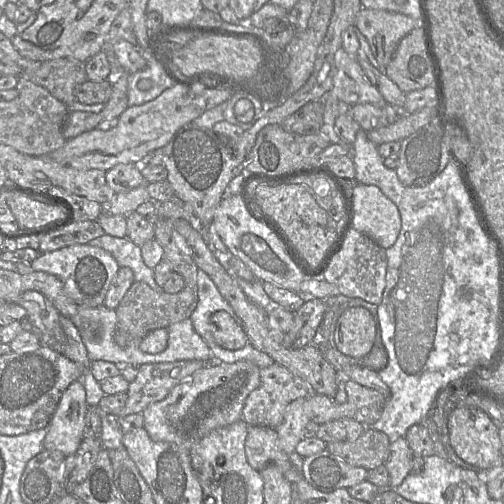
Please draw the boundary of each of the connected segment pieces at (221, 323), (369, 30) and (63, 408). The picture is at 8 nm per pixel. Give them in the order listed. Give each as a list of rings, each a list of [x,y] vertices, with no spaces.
[[[216,311],[209,318],[214,341],[227,350],[239,350],[249,343],[241,326],[226,311]]]
[[[362,7],[355,27],[367,39],[378,63],[387,66],[400,40],[419,27],[419,20],[401,13]]]
[[[82,379],[76,380],[63,393],[46,427],[44,449],[60,451],[66,457],[75,453],[84,439],[83,430],[88,409]]]

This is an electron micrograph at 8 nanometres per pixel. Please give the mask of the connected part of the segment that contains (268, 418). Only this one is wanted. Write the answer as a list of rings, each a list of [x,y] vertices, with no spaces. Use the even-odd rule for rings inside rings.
[[[276,362],[260,368],[260,382],[246,398],[242,410],[242,419],[249,426],[266,426],[276,428],[283,420],[287,406],[298,398],[307,398],[312,393],[305,381],[293,374],[286,367]]]

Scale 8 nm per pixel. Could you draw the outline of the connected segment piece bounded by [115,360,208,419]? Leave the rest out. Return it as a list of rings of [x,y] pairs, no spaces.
[[[182,360],[140,365],[136,378],[130,382],[126,392],[126,404],[115,418],[142,413],[152,403],[163,400],[176,385],[207,364],[199,360]]]

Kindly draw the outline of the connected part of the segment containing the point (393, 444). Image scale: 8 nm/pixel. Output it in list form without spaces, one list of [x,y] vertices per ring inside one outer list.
[[[405,437],[391,440],[387,458],[383,463],[389,473],[390,488],[397,488],[411,473],[413,455]]]

